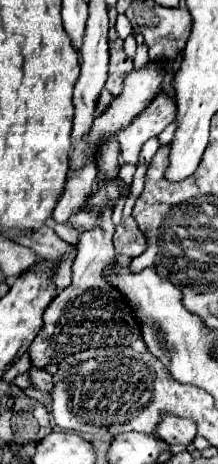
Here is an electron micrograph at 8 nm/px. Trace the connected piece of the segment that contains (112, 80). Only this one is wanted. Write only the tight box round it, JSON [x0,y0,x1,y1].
[106,38,132,96]

